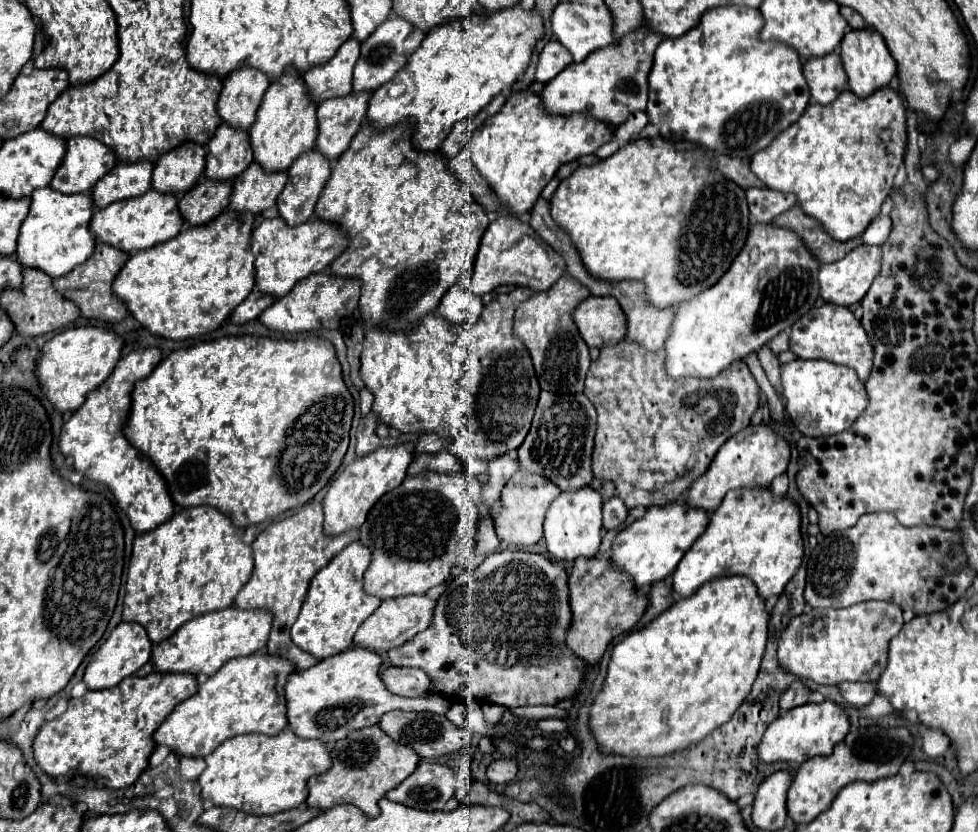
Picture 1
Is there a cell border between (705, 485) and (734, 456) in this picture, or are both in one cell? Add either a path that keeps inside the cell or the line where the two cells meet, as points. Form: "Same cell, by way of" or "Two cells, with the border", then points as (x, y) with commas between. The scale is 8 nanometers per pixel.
Same cell, by way of (718, 471)

